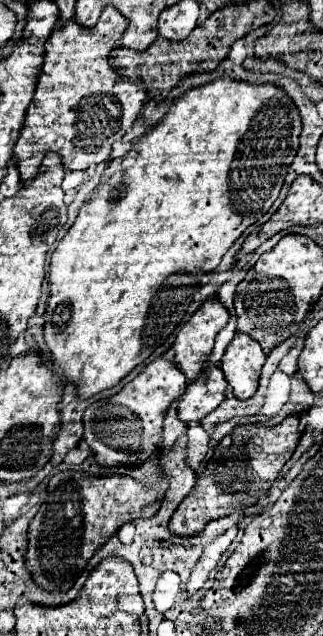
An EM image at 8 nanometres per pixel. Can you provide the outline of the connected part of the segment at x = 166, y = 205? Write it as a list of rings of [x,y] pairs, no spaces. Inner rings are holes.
[[[228,76],[190,88],[182,96],[174,98],[166,116],[144,136],[140,136],[132,148],[120,156],[114,158],[102,178],[100,184],[92,190],[92,194],[82,204],[74,224],[66,232],[66,236],[60,240],[56,250],[50,258],[50,298],[46,306],[46,322],[44,322],[44,338],[48,344],[48,350],[52,354],[52,362],[60,368],[58,374],[64,380],[70,380],[78,388],[78,398],[90,398],[96,392],[102,392],[106,388],[116,386],[134,366],[142,364],[152,350],[172,334],[176,324],[180,324],[184,312],[188,310],[192,302],[194,292],[186,292],[186,276],[196,272],[212,272],[226,250],[232,246],[232,242],[260,216],[268,212],[268,208],[274,204],[274,200],[280,194],[288,164],[294,160],[294,154],[298,152],[298,134],[302,132],[302,118],[298,114],[298,108],[294,102],[290,102],[290,96],[274,86],[274,84],[250,84],[240,80],[230,80]]]

